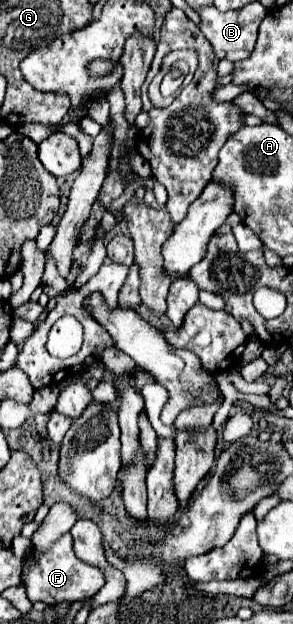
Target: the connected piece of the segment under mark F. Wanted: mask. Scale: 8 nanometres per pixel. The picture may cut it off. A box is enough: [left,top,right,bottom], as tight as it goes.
[23,534,105,606]

